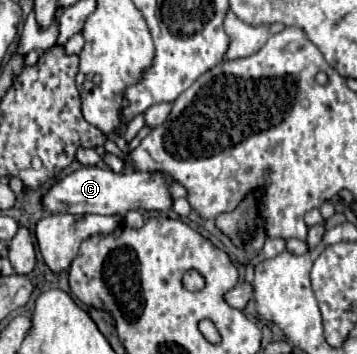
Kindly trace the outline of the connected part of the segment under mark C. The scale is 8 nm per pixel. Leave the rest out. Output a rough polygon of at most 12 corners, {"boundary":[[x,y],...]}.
{"boundary":[[87,166],[43,198],[49,214],[171,208],[161,172]]}

